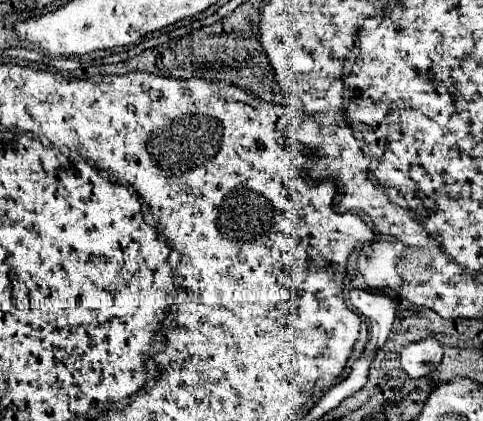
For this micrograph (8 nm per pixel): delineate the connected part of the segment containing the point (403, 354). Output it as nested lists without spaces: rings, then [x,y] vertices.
[[[434,337],[410,343],[400,351],[400,363],[410,377],[430,375],[442,363],[442,347]]]

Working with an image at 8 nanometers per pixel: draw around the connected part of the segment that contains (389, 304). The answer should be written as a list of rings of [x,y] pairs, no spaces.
[[[354,289],[350,291],[346,305],[360,317],[361,327],[368,327],[370,339],[384,339],[390,335],[390,327],[396,315],[396,305],[390,297],[368,291],[368,289]]]

